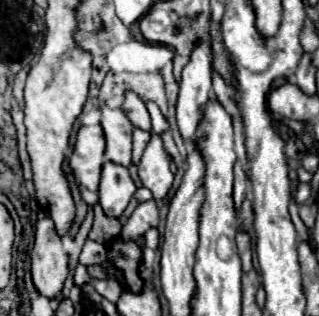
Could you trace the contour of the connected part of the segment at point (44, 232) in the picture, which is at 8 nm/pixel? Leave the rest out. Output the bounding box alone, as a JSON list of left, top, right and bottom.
[30,218,68,300]

